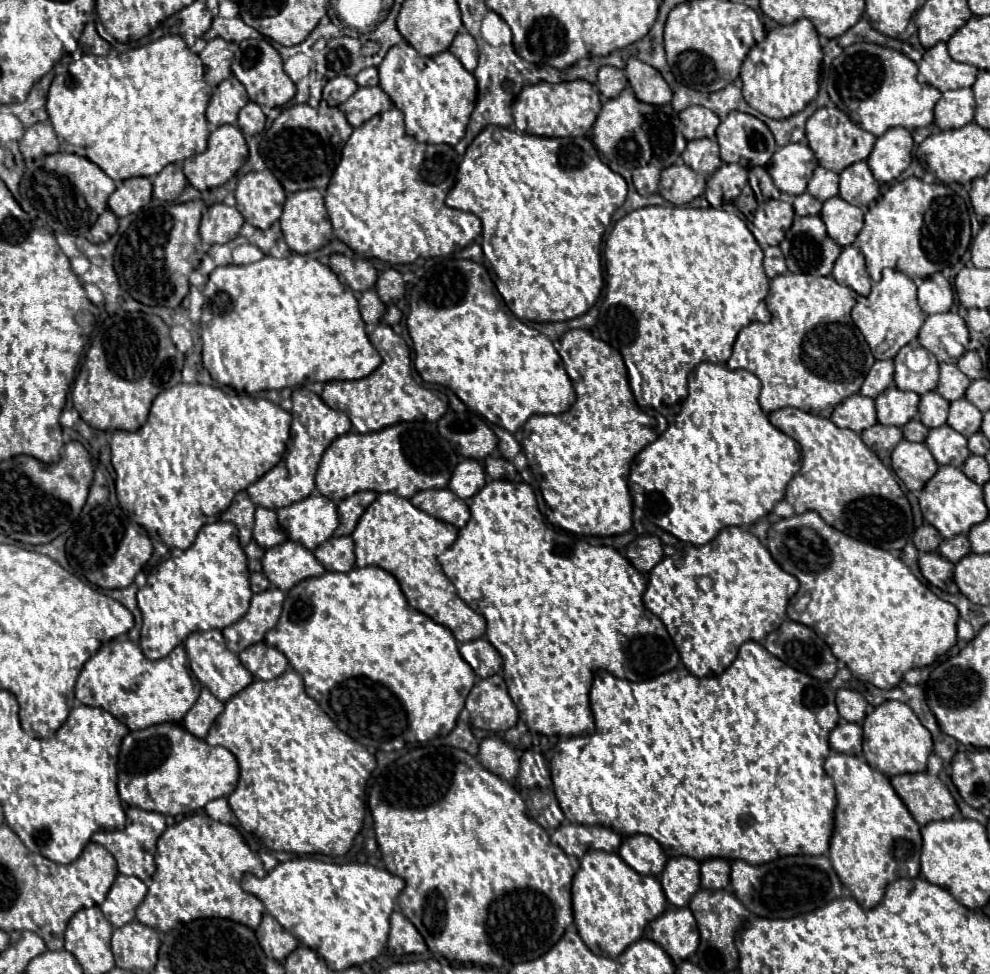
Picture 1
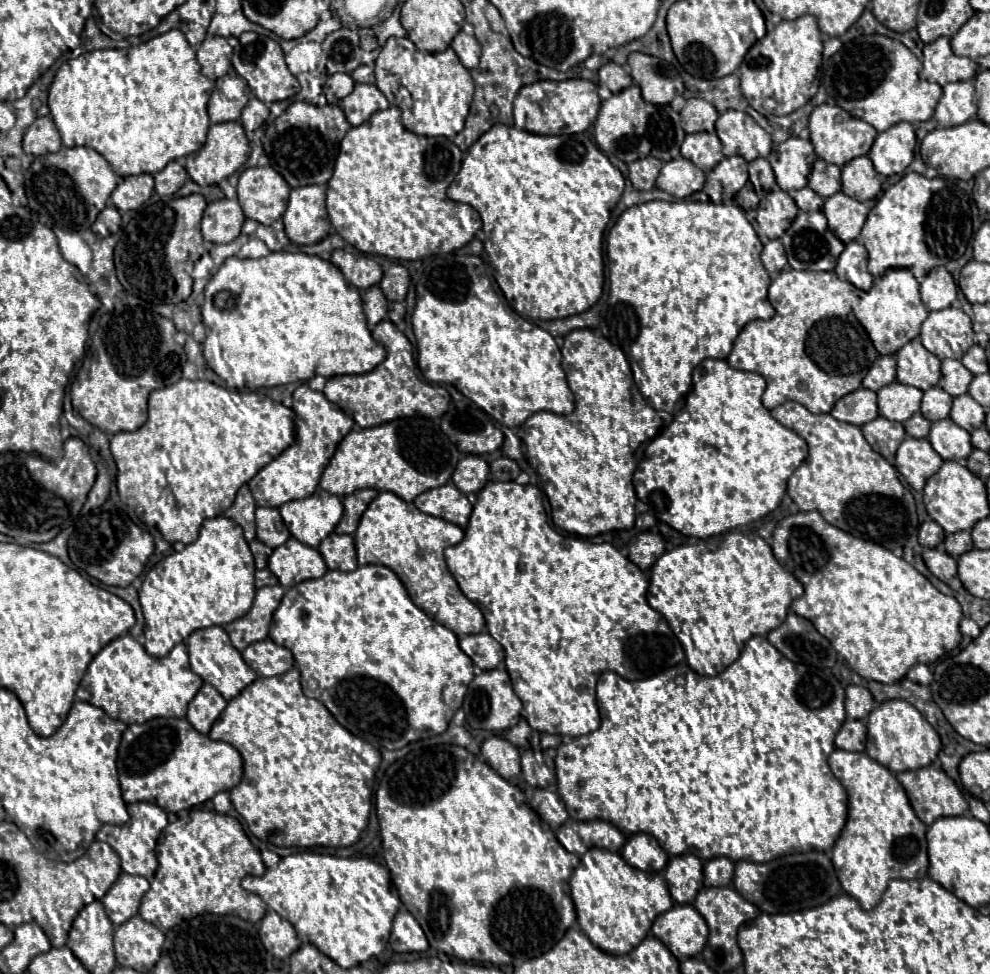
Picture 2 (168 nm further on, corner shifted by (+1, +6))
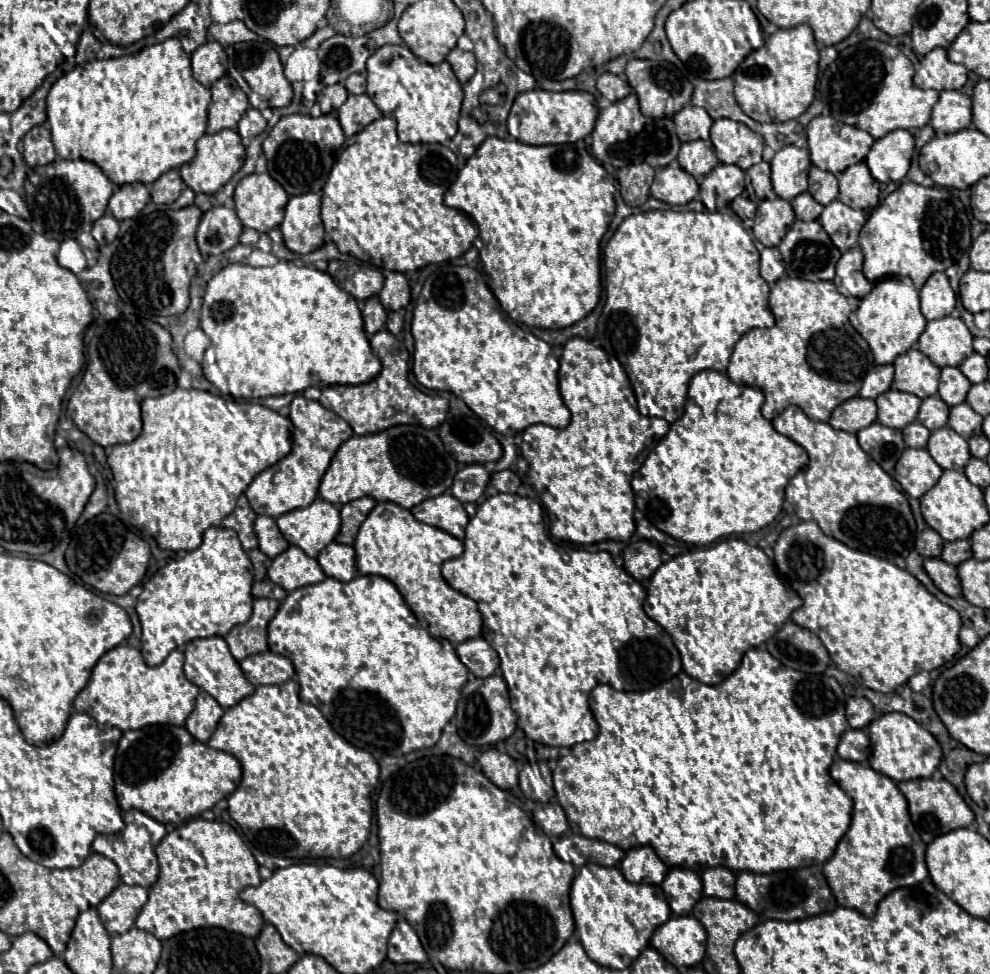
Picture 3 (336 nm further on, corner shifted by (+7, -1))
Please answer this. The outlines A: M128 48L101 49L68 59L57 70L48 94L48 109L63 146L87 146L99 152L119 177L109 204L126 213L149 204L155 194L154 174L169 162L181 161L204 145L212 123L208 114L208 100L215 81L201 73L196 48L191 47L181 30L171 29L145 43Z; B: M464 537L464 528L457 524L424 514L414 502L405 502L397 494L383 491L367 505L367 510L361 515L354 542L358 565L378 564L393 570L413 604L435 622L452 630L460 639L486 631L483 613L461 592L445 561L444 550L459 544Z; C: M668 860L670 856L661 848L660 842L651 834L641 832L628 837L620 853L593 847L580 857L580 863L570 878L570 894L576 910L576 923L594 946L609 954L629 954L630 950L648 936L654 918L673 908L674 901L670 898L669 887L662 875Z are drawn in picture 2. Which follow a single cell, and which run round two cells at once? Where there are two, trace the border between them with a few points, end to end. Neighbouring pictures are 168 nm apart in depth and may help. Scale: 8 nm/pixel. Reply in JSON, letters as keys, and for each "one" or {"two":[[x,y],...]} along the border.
{"A":{"two":[[153,175],[151,173],[138,173],[119,177]]},"B":"one","C":{"two":[[621,852],[621,856],[630,865],[643,871],[659,871],[661,873]]}}

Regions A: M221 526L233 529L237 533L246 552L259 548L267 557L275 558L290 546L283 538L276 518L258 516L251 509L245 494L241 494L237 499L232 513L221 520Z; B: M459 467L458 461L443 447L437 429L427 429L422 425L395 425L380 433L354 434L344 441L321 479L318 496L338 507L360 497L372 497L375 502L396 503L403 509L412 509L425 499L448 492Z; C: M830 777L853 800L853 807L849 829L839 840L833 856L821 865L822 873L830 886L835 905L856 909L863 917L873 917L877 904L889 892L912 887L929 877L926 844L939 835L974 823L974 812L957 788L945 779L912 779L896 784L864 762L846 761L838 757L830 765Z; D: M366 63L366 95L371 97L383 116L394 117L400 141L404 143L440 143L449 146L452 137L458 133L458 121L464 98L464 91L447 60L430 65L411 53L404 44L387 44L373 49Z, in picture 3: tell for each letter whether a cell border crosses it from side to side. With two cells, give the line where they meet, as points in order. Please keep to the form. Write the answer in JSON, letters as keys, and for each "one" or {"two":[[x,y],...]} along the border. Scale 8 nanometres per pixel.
{"A":{"two":[[258,516],[253,521],[253,529],[258,547]]},"B":"one","C":{"two":[[897,784],[896,787],[906,799],[911,822],[925,844]]},"D":"one"}

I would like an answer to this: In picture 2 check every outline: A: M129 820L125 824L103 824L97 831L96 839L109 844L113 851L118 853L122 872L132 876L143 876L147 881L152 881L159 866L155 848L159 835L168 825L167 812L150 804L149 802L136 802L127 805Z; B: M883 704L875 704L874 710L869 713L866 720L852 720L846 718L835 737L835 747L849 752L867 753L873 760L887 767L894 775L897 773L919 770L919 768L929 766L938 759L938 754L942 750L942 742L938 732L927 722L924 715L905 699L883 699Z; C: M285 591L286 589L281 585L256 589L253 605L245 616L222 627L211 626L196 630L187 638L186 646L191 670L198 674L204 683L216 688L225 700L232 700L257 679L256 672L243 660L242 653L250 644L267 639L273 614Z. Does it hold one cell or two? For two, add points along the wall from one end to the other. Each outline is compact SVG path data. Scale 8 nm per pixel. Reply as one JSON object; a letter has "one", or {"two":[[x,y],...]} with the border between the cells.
{"A":"one","B":{"two":[[865,720],[867,728],[866,752]]},"C":{"two":[[222,626],[230,642],[241,653]]}}

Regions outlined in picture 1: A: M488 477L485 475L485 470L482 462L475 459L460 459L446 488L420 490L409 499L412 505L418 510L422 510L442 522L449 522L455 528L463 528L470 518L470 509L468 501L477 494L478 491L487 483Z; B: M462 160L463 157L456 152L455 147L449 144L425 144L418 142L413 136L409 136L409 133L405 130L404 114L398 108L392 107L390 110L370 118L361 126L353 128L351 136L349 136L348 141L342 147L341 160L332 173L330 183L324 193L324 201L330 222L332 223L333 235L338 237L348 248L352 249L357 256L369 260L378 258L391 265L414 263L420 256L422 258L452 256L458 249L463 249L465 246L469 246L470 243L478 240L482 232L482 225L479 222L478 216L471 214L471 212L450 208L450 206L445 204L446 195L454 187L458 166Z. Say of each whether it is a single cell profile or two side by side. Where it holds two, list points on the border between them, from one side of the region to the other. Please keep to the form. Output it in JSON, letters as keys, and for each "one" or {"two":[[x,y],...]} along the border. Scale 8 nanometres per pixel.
{"A":{"two":[[446,487],[455,495],[467,501]]},"B":"one"}

